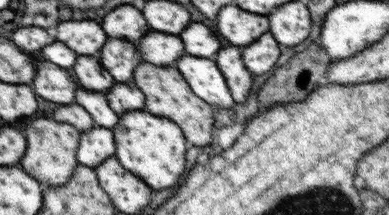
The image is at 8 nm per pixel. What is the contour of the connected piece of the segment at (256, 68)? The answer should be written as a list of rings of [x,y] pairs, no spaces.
[[[266,32],[262,34],[256,42],[252,42],[250,46],[246,46],[242,50],[242,60],[244,66],[252,74],[264,74],[268,72],[280,56],[279,42],[273,37],[273,34]]]

